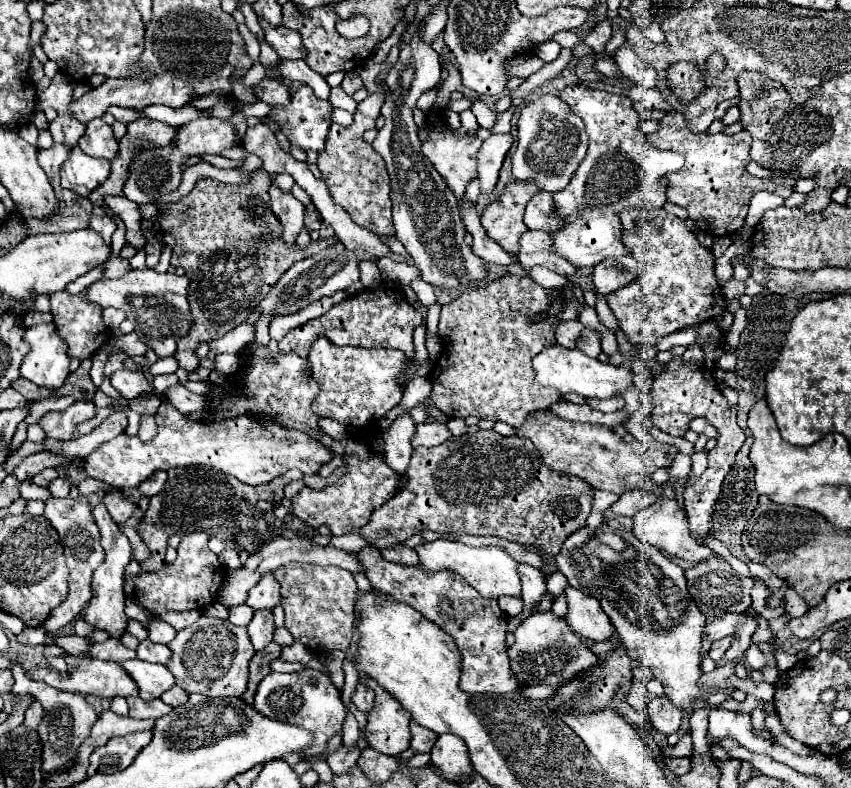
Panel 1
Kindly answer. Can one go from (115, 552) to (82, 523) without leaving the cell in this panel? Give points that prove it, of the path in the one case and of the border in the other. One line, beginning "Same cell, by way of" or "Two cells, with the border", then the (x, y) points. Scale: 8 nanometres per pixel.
Two cells, with the border (82, 614), (88, 602), (92, 599), (91, 581), (93, 573), (101, 566), (105, 558), (105, 552), (101, 545), (101, 534), (92, 514), (93, 508)

